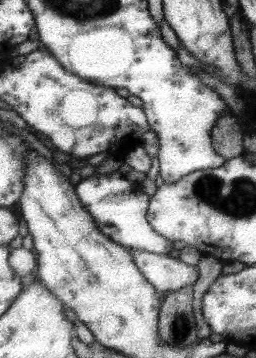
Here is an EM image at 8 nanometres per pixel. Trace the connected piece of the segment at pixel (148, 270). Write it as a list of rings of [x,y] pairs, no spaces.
[[[128,249],[128,253],[134,257],[138,271],[150,281],[150,285],[154,285],[156,293],[172,293],[186,285],[194,285],[194,281],[198,279],[194,267],[184,265],[168,255],[158,255],[142,249]]]

